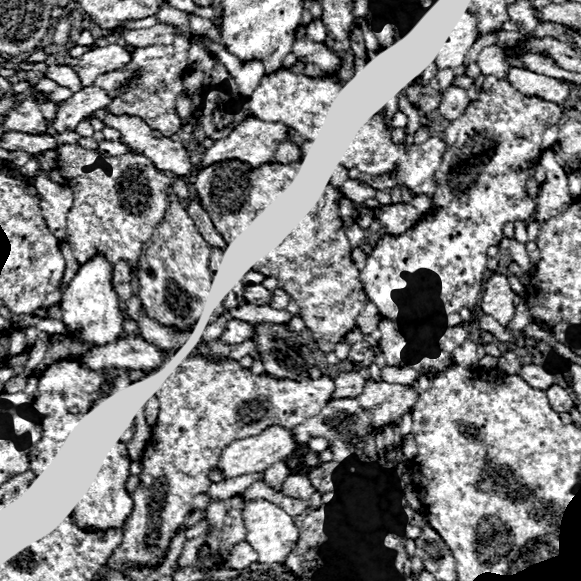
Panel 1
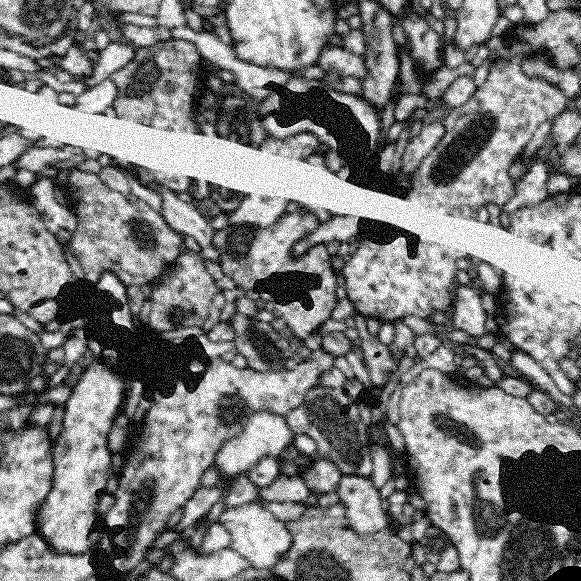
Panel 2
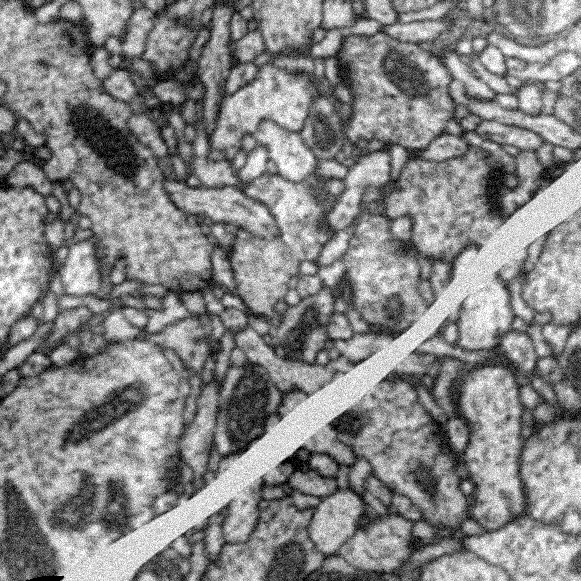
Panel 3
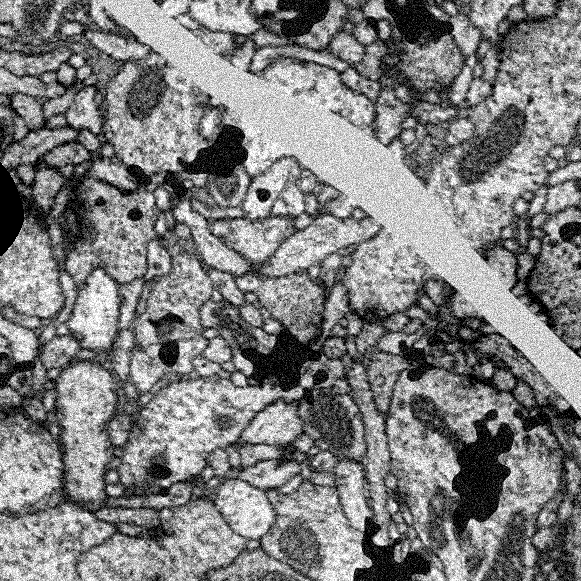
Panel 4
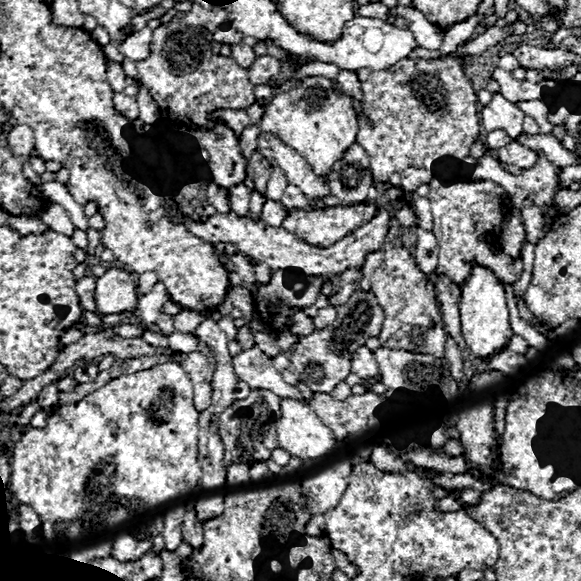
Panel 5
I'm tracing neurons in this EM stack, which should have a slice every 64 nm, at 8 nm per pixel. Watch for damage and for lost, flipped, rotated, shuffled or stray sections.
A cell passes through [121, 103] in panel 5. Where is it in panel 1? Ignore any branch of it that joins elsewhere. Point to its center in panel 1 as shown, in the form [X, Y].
[454, 103]

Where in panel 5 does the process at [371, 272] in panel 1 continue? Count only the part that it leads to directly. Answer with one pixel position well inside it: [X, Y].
[53, 78]

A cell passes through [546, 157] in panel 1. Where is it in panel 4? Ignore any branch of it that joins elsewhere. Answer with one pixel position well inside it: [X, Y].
[570, 194]

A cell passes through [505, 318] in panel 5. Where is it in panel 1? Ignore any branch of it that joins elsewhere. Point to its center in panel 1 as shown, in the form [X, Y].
[91, 310]

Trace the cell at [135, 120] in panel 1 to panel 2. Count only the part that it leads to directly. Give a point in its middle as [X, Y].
[182, 217]

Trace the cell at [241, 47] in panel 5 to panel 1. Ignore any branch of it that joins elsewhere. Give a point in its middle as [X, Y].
[316, 32]

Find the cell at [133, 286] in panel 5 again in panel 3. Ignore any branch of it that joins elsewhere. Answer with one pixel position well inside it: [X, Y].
[79, 274]

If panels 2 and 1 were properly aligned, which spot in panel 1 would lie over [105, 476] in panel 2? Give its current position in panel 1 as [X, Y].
[124, 462]

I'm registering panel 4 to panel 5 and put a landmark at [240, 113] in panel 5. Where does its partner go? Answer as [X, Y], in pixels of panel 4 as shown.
[369, 86]

